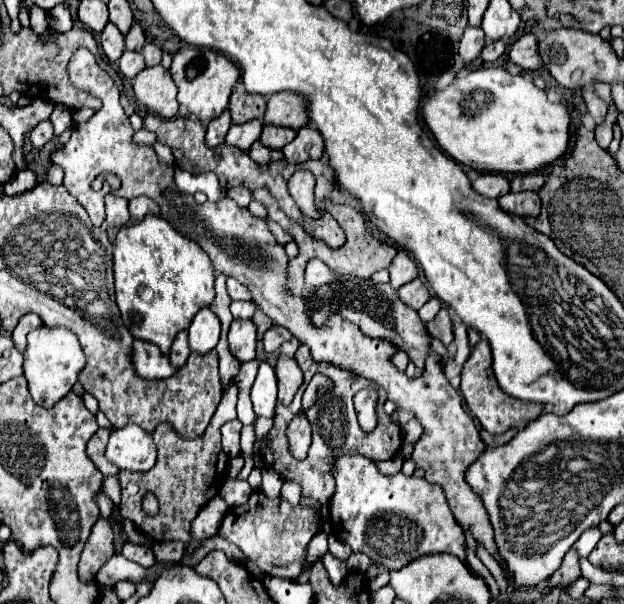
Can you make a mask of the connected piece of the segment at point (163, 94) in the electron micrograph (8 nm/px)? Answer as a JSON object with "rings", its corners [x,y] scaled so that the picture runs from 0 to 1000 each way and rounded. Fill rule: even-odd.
{"rings":[[[245,109],[226,116],[213,129],[213,149],[216,162],[252,185],[261,195],[277,195],[284,189],[287,169],[284,169],[284,146],[274,132],[274,123],[261,109]]]}

